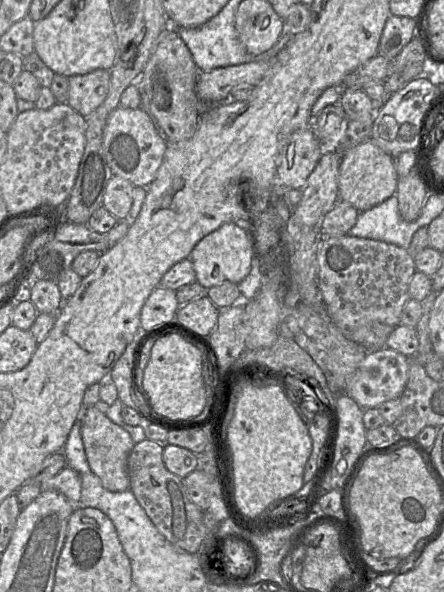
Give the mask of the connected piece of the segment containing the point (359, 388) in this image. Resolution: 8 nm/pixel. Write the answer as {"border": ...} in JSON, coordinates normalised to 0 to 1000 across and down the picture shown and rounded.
{"border":[[[865,586],[829,593],[802,627],[782,640],[777,664],[818,691],[851,689],[860,681],[901,672],[919,644],[923,605]]]}

